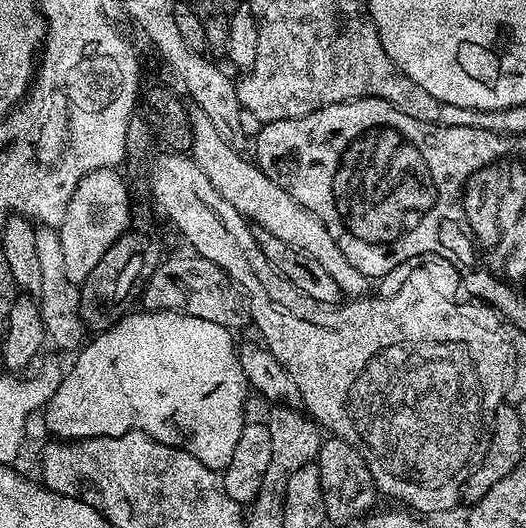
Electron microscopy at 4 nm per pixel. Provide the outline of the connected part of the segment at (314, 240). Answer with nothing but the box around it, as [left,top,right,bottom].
[189,109,371,300]

